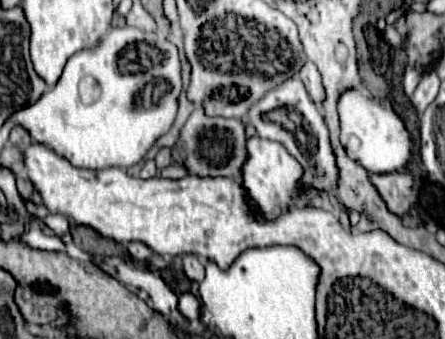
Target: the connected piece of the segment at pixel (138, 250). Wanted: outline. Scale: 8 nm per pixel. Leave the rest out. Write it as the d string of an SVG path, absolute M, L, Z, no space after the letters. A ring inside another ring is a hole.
M129 243L127 251L135 261L147 261L151 257L151 253L153 253L145 243Z

